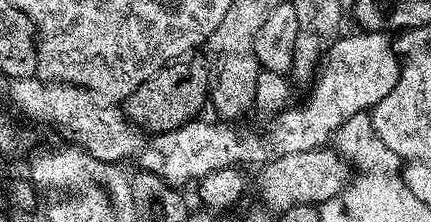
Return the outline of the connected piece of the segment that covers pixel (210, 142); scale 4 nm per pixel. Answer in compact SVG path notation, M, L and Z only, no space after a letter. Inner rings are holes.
M362 30L358 31L357 34L357 36L346 36L346 34L343 34L331 41L317 69L317 75L314 77L313 83L310 85L312 88L311 93L309 93L307 96L307 101L305 101L304 104L300 106L300 108L288 106L274 117L275 129L273 129L271 132L271 144L266 140L265 137L258 136L257 133L250 132L250 130L247 128L235 128L239 126L236 126L234 123L215 122L219 124L206 124L206 122L203 121L203 118L196 118L189 121L189 123L187 123L185 126L181 126L177 130L173 130L172 132L161 132L157 135L154 135L146 147L144 147L143 151L139 153L137 157L137 163L139 163L138 167L144 172L152 172L157 176L157 178L161 178L163 181L165 181L166 184L170 184L172 186L184 186L183 184L189 183L190 180L192 180L192 182L198 182L202 180L203 177L208 176L210 172L216 172L222 168L234 168L236 166L244 166L243 164L255 164L254 166L262 166L266 164L268 160L272 159L273 153L275 156L284 156L285 154L297 154L298 152L304 152L305 150L313 150L314 148L321 148L330 145L335 133L338 132L340 126L342 126L345 122L349 122L349 118L366 113L368 110L374 108L375 104L377 102L381 102L381 98L385 98L385 94L389 94L389 90L393 90L393 86L395 86L399 81L399 69L401 67L401 61L393 47L392 37L385 32L365 32Z

